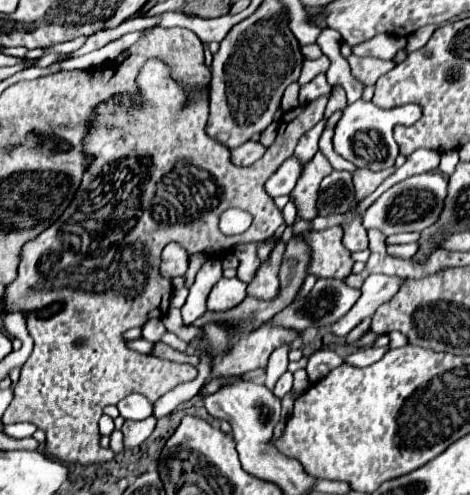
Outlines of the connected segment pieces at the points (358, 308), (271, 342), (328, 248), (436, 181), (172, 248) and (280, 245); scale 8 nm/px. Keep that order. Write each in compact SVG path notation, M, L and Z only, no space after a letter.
M372 274L372 276L368 276L364 280L362 296L358 298L358 302L330 330L336 336L346 336L360 320L370 318L380 304L388 302L392 298L392 294L396 294L400 290L402 284L404 284L404 278L400 278L400 276L384 276L384 274Z
M258 328L236 342L236 346L212 368L210 378L246 374L250 370L264 368L276 348L292 344L298 336L300 332L288 328Z
M340 226L308 234L308 244L312 246L312 274L320 278L346 278L352 274L352 252L344 246L342 236Z
M420 174L410 176L398 184L394 184L390 190L386 190L364 214L362 214L362 226L366 230L376 228L384 236L400 234L400 232L418 232L430 226L430 222L436 222L440 216L444 196L446 196L448 180L442 174Z
M176 242L168 244L162 252L160 276L172 280L176 276L184 276L186 270L188 270L188 252Z
M276 242L276 246L272 248L268 260L264 260L260 264L260 268L256 270L254 278L248 284L248 294L254 298L262 298L262 300L274 300L280 294L280 278L278 278L278 270L282 264L282 256L286 250L286 242Z

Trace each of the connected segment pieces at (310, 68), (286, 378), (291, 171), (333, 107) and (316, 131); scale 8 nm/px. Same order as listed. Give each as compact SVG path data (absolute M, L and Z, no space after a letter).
M322 56L318 60L305 59L302 72L300 72L300 78L298 78L298 84L304 84L304 82L312 80L320 72L327 72L328 66L330 66L330 58L328 56Z
M286 372L284 376L280 376L280 380L278 380L278 384L276 384L276 388L274 388L272 392L274 392L278 398L282 398L282 396L292 388L292 378L294 378L292 372Z
M292 156L288 158L266 182L266 192L276 198L276 196L288 196L292 192L292 188L296 186L296 180L302 172L300 162Z
M336 86L336 88L332 90L332 98L330 98L328 106L326 106L324 120L328 120L336 110L342 110L346 104L348 104L348 102L346 102L346 92L344 92L340 86Z
M320 122L308 134L304 134L304 138L300 138L300 142L298 142L296 150L294 150L294 156L302 162L302 166L306 166L314 158L314 154L318 152L318 140L320 140L320 134L324 130L324 124L326 122Z

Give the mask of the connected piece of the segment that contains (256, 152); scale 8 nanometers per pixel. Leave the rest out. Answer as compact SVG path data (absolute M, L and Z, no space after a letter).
M248 140L244 146L232 150L232 162L234 164L252 164L256 162L260 156L264 156L266 148L258 142L258 140Z

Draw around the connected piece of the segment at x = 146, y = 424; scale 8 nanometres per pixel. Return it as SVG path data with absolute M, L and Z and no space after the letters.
M150 416L146 420L126 420L122 426L122 434L124 434L124 450L132 450L138 448L154 430L156 426L156 418Z

